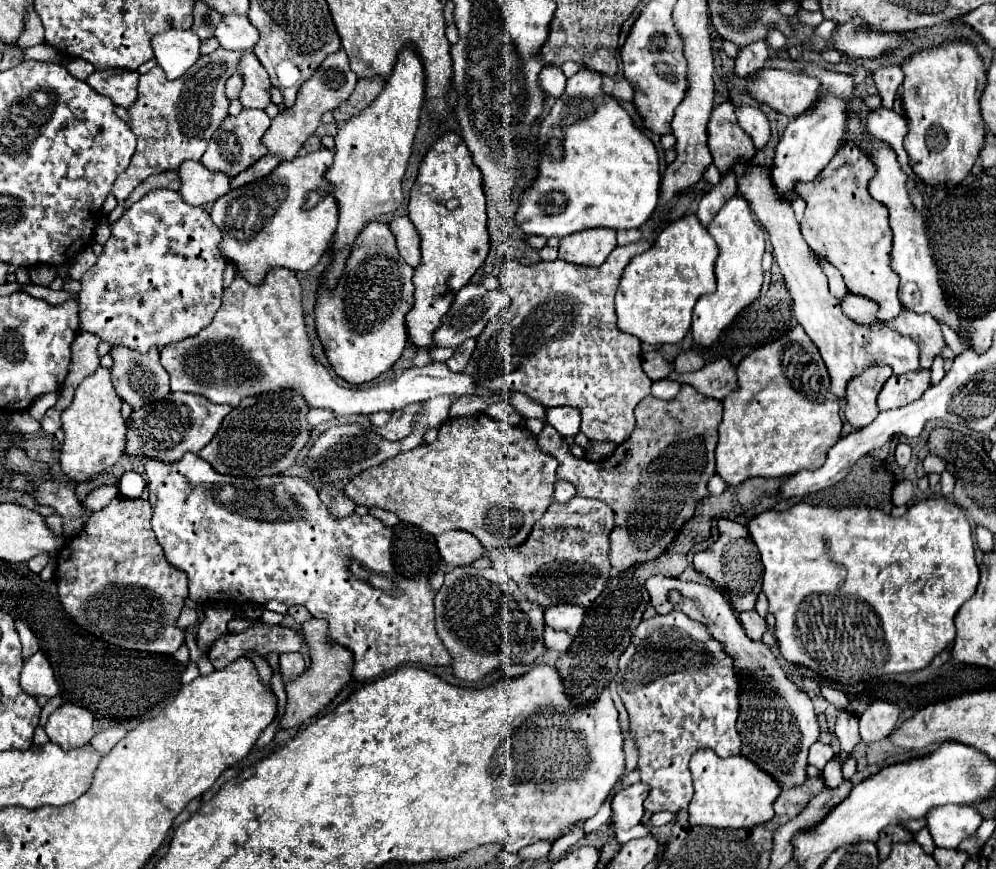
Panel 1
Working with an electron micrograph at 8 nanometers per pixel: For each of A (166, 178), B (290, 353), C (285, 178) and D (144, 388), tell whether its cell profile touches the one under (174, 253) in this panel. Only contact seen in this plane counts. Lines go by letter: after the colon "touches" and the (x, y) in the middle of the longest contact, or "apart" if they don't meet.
A: touches (150, 191)
B: touches (202, 327)
C: touches (221, 233)
D: touches (135, 350)

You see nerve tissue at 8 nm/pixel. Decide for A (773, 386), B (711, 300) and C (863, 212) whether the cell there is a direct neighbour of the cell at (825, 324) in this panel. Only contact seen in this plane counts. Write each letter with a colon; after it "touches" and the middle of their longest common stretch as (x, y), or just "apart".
A: touches (819, 355)
B: touches (753, 211)
C: touches (807, 242)

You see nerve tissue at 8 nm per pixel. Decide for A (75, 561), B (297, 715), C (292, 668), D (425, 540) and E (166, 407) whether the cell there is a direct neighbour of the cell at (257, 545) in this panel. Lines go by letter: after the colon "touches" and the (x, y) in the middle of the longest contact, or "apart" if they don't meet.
A: touches (163, 550)
B: touches (338, 643)
C: apart
D: touches (393, 564)
E: touches (166, 460)

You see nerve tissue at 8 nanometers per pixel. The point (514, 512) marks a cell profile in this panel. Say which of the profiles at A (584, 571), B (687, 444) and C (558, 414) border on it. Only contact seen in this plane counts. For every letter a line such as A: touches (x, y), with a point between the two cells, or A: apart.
A: touches (524, 539)
B: touches (550, 456)
C: apart

